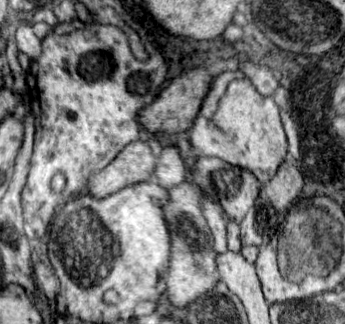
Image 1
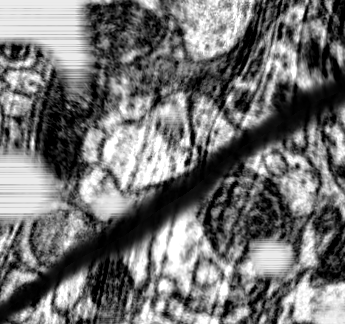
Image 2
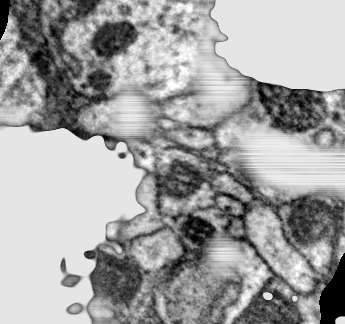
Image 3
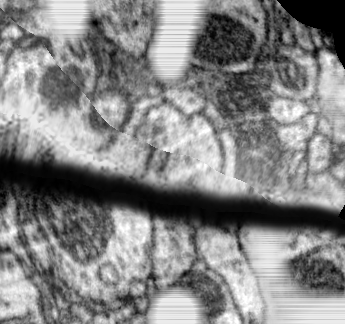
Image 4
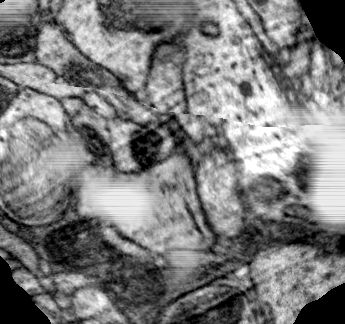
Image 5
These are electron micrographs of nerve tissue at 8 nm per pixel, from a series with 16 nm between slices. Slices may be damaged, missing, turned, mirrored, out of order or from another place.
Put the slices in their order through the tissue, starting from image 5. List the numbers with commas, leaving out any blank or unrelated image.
5, 1, 4, 3, 2

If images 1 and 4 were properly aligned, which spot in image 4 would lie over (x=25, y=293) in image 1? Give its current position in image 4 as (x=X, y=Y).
(x=18, y=261)

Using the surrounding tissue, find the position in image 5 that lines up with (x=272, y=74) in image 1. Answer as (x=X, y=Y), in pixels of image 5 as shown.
(x=183, y=267)

